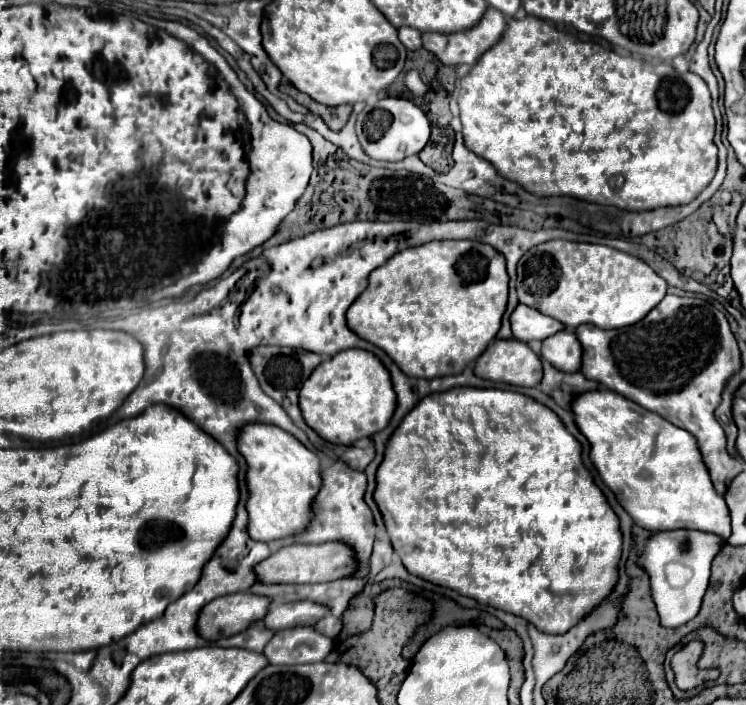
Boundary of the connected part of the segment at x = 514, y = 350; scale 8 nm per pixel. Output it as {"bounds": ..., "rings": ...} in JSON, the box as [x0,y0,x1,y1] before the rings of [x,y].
{"bounds":[474,338,542,388],"rings":[[[516,338],[492,340],[476,360],[474,374],[494,382],[532,388],[542,380],[542,362],[526,342]]]}

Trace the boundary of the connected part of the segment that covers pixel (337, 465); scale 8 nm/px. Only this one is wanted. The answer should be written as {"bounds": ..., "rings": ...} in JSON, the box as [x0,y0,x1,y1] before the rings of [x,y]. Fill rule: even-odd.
{"bounds":[290,460,376,578],"rings":[[[336,460],[328,468],[322,470],[322,488],[312,500],[312,520],[306,530],[300,534],[294,534],[290,542],[300,542],[302,540],[330,540],[330,542],[344,542],[354,548],[356,552],[356,562],[360,562],[360,570],[352,574],[352,578],[366,578],[370,572],[368,560],[372,552],[372,542],[376,534],[376,524],[372,518],[372,512],[368,504],[364,502],[364,492],[366,492],[366,476],[364,472],[352,470],[346,462]]]}

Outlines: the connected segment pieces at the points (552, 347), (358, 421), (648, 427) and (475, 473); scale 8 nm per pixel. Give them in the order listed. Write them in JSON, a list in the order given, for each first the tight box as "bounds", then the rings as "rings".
[{"bounds":[542,330,582,372],"rings":[[[560,330],[560,334],[542,342],[542,356],[558,370],[576,372],[582,364],[582,346],[574,332]]]},{"bounds":[300,350,396,444],"rings":[[[344,350],[322,362],[300,388],[300,410],[316,434],[334,444],[352,444],[386,428],[394,410],[396,394],[388,370],[366,350]]]},{"bounds":[572,388,730,540],"rings":[[[600,388],[592,390],[592,394],[584,394],[584,398],[576,398],[572,402],[572,414],[578,430],[590,442],[590,460],[596,466],[604,484],[616,494],[618,502],[632,516],[636,526],[642,526],[650,532],[656,530],[702,530],[720,536],[722,540],[730,538],[730,512],[722,495],[716,494],[708,470],[702,462],[702,454],[698,450],[696,438],[690,432],[676,428],[662,416],[638,406],[636,402]]]},{"bounds":[374,386,622,634],"rings":[[[458,386],[446,392],[428,394],[422,398],[400,422],[400,426],[390,436],[384,460],[376,470],[376,492],[374,500],[382,512],[384,526],[390,534],[394,552],[402,560],[404,568],[432,584],[446,586],[456,590],[462,596],[474,598],[480,604],[500,608],[504,612],[516,614],[528,622],[532,622],[538,630],[548,634],[564,634],[570,630],[584,614],[594,610],[616,586],[618,580],[618,560],[622,554],[622,534],[618,516],[606,502],[602,490],[594,484],[588,470],[580,460],[580,444],[576,438],[564,428],[562,420],[544,404],[536,402],[530,396],[512,390],[496,390],[496,388],[466,388]]]}]

